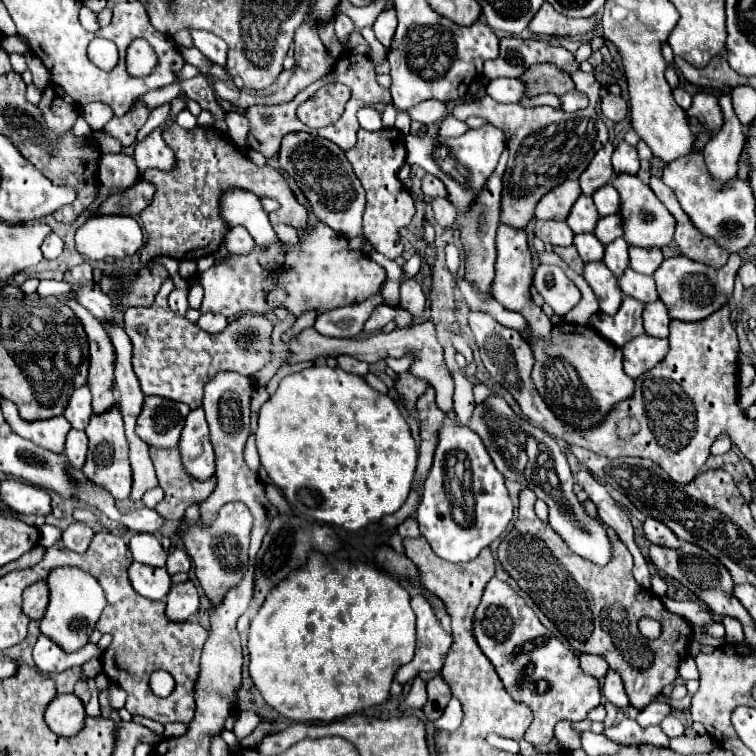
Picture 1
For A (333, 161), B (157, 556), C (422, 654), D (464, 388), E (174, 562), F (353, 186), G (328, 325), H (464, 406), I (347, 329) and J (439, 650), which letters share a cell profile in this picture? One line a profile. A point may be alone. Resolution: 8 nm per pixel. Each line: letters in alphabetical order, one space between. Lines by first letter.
A F
B
C J
D H
E
G I

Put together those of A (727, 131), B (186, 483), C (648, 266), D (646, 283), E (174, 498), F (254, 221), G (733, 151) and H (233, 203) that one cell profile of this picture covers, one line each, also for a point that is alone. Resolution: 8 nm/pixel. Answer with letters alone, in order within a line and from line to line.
A G
B E
C
D
F H

